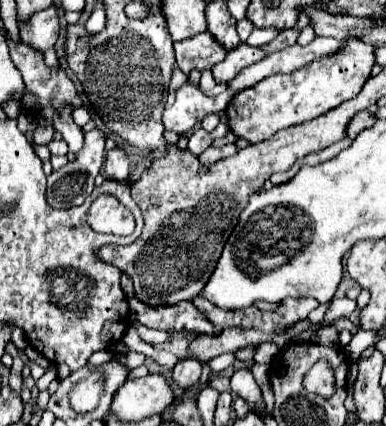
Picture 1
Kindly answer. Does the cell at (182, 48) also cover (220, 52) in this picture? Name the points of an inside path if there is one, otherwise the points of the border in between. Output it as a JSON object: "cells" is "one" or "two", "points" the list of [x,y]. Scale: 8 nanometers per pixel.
{"cells":"one","points":[[201,48]]}

